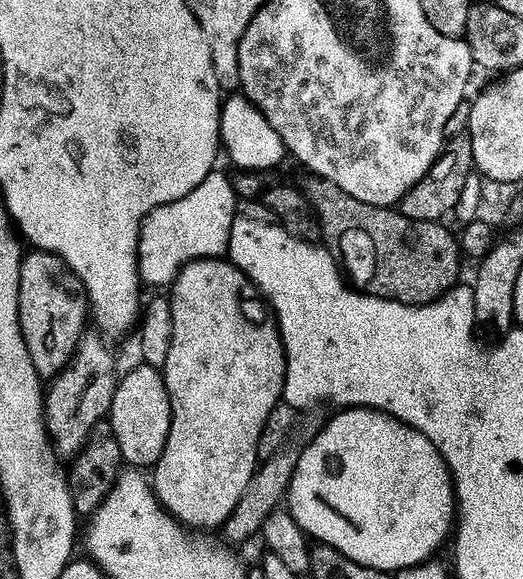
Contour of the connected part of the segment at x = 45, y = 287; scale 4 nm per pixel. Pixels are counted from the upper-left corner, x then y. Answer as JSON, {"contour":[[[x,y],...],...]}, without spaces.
{"contour":[[[28,250],[23,253],[18,274],[18,322],[30,352],[30,362],[41,378],[57,376],[76,353],[76,343],[86,331],[90,309],[83,282],[49,252]]]}

